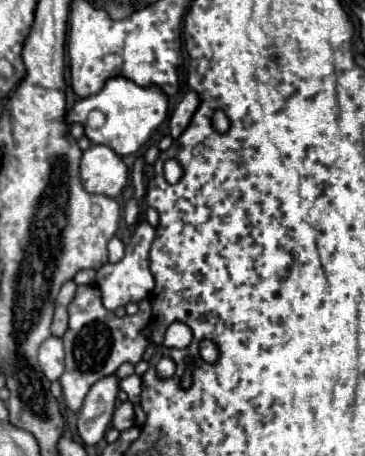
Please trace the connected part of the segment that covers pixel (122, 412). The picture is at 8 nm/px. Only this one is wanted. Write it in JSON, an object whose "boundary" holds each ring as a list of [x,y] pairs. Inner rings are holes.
{"boundary":[[[122,402],[116,412],[114,412],[114,418],[112,418],[112,426],[116,430],[128,430],[134,426],[134,410],[132,410],[132,404],[130,402]]]}

